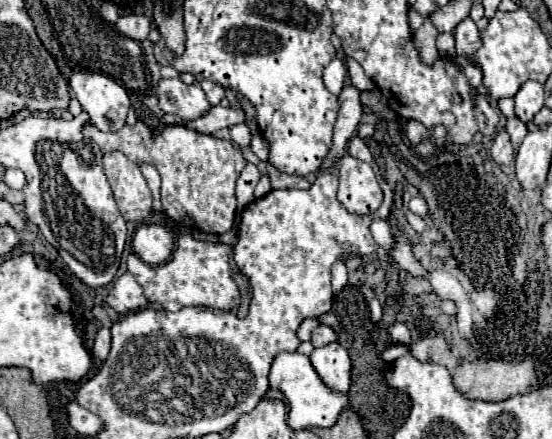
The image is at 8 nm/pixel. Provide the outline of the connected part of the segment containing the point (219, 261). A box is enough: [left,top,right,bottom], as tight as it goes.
[127,233,241,311]

